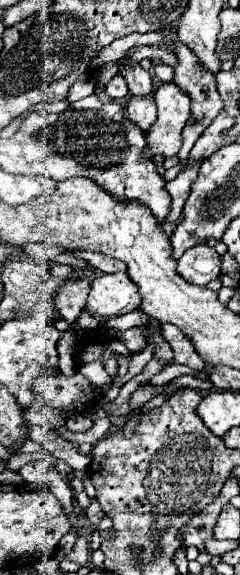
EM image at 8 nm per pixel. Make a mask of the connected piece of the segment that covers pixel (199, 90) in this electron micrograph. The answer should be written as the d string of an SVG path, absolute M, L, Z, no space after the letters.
M172 42L172 50L174 54L178 56L178 64L174 68L174 82L186 90L194 102L194 110L192 110L192 116L188 120L188 124L184 126L182 130L182 148L178 152L178 158L180 162L186 162L186 154L190 152L190 146L194 146L194 142L198 140L198 136L202 134L202 130L206 130L206 126L210 126L210 122L218 116L218 112L222 110L222 98L216 90L216 76L212 72L208 72L200 60L192 54L190 48L186 48L182 42Z

